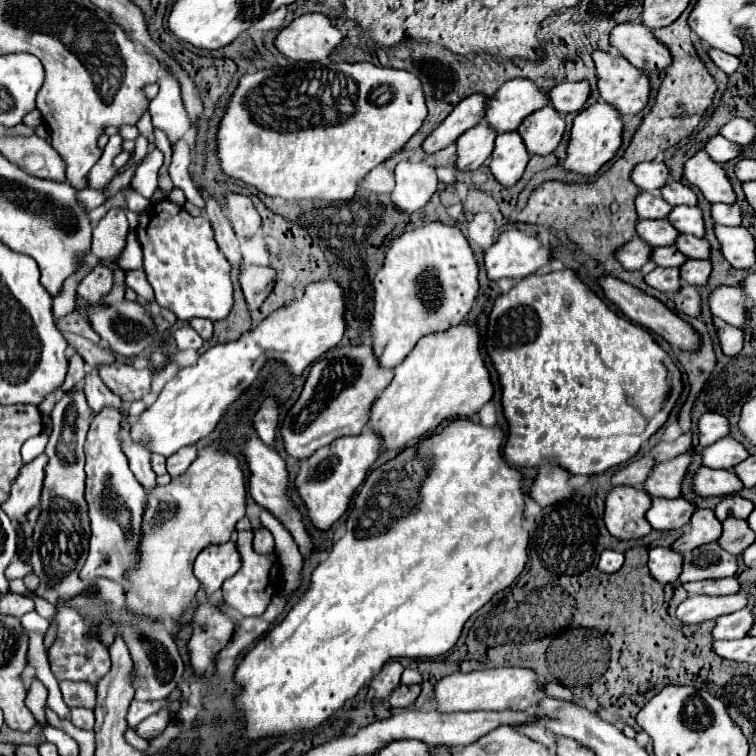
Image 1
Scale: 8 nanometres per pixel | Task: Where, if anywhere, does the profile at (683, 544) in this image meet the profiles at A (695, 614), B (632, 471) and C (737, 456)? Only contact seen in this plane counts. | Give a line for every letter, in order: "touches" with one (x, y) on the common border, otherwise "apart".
A: apart
B: apart
C: apart

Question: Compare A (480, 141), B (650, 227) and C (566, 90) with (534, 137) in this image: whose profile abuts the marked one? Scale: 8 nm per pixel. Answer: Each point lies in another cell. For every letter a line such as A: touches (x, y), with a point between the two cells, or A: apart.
A: apart
B: apart
C: touches (556, 109)

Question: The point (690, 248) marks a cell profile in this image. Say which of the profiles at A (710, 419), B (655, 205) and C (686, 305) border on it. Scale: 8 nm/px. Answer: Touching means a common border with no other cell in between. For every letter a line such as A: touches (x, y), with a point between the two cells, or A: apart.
A: apart
B: apart
C: apart

